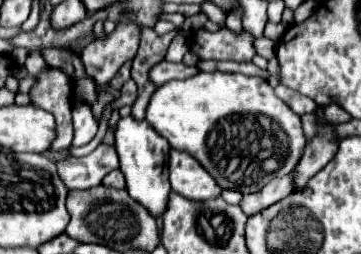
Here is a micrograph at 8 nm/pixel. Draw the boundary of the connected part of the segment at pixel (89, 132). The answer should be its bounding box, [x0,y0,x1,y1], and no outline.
[73,103,99,147]

